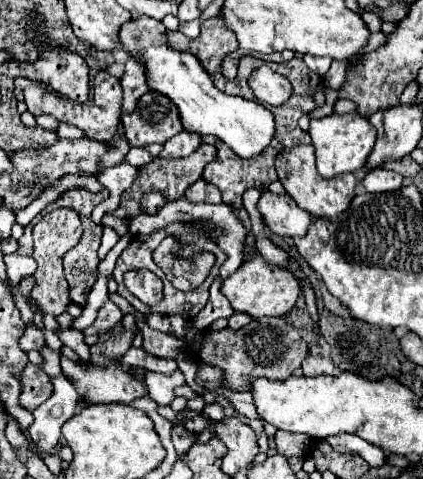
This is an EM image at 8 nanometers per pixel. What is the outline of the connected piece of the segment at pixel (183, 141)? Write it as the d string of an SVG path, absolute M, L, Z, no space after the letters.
M184 130L164 144L164 150L160 152L160 156L162 158L184 158L184 156L190 156L194 150L198 150L200 144L202 144L200 134L190 134Z

